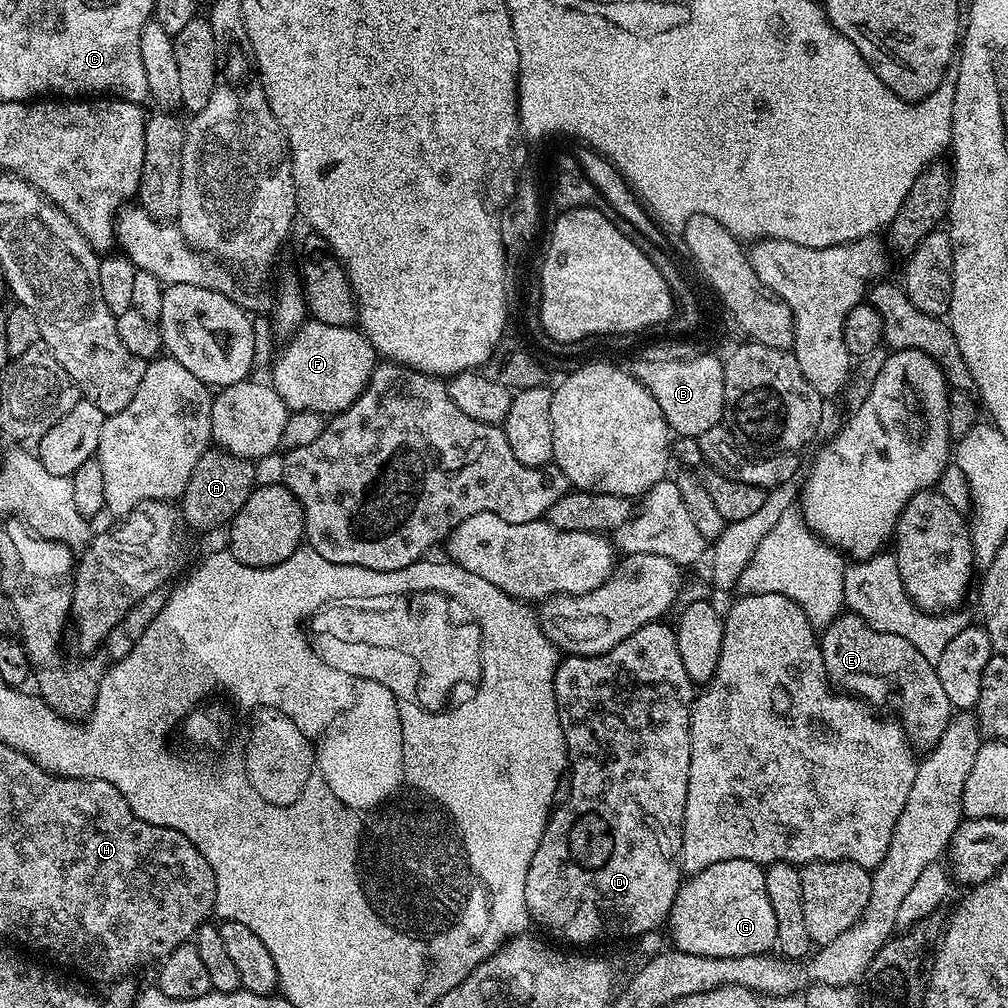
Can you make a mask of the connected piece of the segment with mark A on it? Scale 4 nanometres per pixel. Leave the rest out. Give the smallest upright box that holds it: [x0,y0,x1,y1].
[178,450,258,533]

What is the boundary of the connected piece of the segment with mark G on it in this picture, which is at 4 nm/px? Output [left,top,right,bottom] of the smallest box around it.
[666,860,778,958]

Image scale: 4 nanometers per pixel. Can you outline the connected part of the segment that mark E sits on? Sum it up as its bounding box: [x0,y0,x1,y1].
[819,610,954,750]

